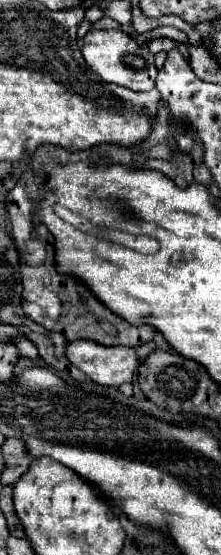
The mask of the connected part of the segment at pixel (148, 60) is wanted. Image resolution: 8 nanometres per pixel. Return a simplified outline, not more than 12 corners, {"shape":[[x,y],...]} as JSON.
{"shape":[[121,30],[87,32],[81,52],[105,82],[155,88],[155,56]]}

